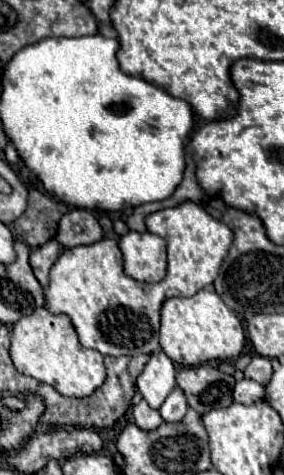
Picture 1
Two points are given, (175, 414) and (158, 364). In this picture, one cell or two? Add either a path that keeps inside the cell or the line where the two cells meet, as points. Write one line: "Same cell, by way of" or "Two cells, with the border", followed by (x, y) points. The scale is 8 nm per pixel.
Two cells, with the border (159, 411), (159, 408), (161, 407), (161, 404), (163, 404), (163, 402), (165, 401), (165, 398), (167, 398), (167, 396), (178, 385)

